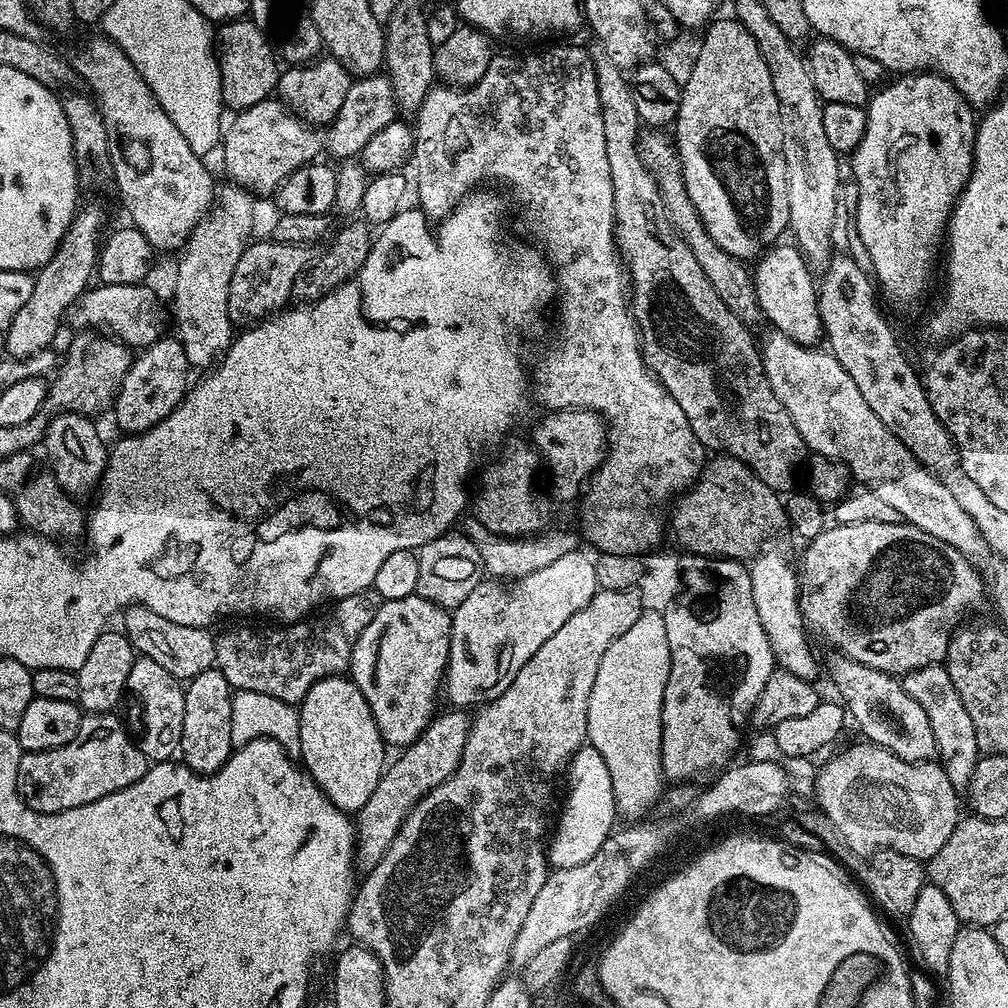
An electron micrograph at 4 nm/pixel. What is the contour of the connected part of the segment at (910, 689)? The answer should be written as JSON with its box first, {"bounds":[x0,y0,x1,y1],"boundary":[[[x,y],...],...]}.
{"bounds":[902,664,982,794],"boundary":[[[944,664],[922,666],[904,673],[902,683],[906,694],[910,694],[910,698],[926,710],[926,718],[930,718],[940,767],[950,778],[957,794],[967,793],[970,776],[982,754],[978,750],[978,738],[974,738],[974,722],[970,722],[970,714],[966,714],[966,706],[962,706],[962,698],[958,698],[958,690],[954,690],[954,682],[950,682],[947,667]]]}

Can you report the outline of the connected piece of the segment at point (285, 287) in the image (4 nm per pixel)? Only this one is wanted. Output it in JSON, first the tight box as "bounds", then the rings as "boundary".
{"bounds":[227,240,316,326],"boundary":[[[273,240],[249,243],[230,280],[227,312],[233,325],[244,326],[250,321],[258,322],[281,311],[289,303],[287,300],[291,299],[294,282],[316,257],[315,249],[309,245],[278,243]]]}

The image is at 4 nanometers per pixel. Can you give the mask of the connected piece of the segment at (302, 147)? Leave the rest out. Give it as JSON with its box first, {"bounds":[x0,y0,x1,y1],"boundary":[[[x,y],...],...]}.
{"bounds":[222,98,326,194],"boundary":[[[269,98],[250,106],[245,112],[237,112],[231,117],[232,125],[222,132],[224,148],[224,172],[229,181],[247,188],[253,194],[275,193],[294,170],[303,164],[311,164],[316,156],[326,148],[326,140],[321,129],[309,126],[279,98]]]}

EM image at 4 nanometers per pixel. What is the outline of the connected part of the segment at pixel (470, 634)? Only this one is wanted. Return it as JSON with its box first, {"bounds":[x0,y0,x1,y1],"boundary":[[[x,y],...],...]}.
{"bounds":[447,550,597,702],"boundary":[[[584,550],[563,555],[555,559],[542,570],[516,579],[484,578],[474,590],[470,590],[470,598],[451,613],[452,633],[450,634],[450,650],[448,651],[447,687],[452,687],[452,696],[460,700],[468,692],[468,680],[472,680],[480,672],[481,701],[487,702],[498,698],[514,682],[518,670],[530,662],[534,650],[551,638],[578,610],[586,606],[597,592],[596,561]]]}

